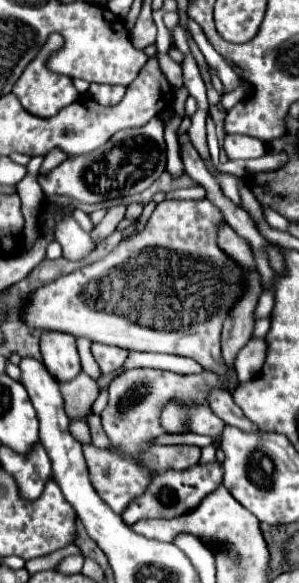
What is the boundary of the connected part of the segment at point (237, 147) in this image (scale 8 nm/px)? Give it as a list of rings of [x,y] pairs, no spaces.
[[[227,135],[223,149],[231,161],[235,159],[255,159],[265,153],[265,141],[249,135]]]

